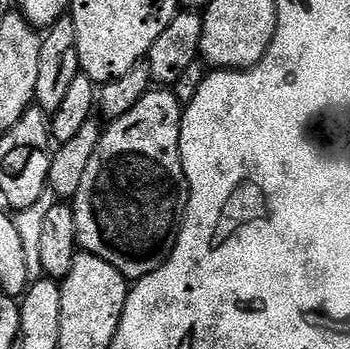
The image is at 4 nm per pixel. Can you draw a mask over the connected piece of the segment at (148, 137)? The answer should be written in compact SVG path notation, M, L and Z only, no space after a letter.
M151 88L123 116L112 119L104 127L95 156L87 160L87 173L79 192L71 199L75 216L78 247L84 253L107 260L125 278L136 280L155 272L168 260L177 242L181 219L189 203L189 181L181 159L181 115L183 103L169 88Z

